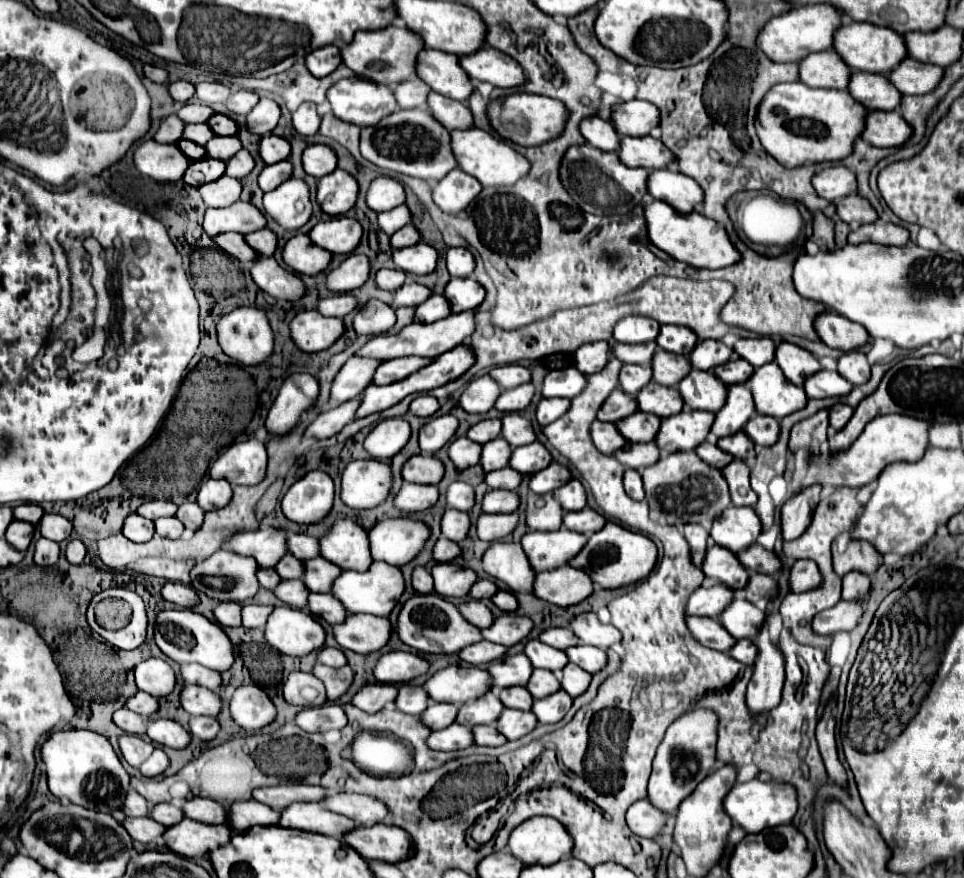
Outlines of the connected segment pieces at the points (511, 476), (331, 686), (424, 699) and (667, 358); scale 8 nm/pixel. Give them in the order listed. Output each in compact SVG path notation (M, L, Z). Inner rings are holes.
M510 467L490 471L484 477L484 481L490 489L506 489L506 491L514 491L520 485L520 479L522 479L522 475L518 471L512 471Z
M316 663L312 669L312 675L324 683L328 701L336 701L352 685L352 669L348 665L344 665L340 669L332 669L332 667Z
M408 683L400 685L394 705L402 713L420 715L420 711L424 711L424 707L428 707L428 693L416 685L408 685Z
M656 349L652 357L652 381L664 387L676 387L684 375L688 375L692 367L688 367L688 357L672 355L664 349Z

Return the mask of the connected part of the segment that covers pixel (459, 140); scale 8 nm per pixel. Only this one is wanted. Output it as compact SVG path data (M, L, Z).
M468 127L468 129L454 129L450 131L452 137L452 153L456 157L458 167L476 177L482 187L500 187L500 185L512 185L516 179L522 179L528 173L528 161L516 153L506 141L494 139L490 133L478 129L478 127Z

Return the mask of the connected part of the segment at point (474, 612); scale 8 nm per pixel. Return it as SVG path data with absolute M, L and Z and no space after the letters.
M464 601L464 603L460 603L458 605L458 611L464 615L464 619L468 621L468 623L472 623L474 627L478 627L478 629L484 629L484 627L490 627L492 625L492 613L490 613L490 609L484 605L484 603L480 603L480 601Z

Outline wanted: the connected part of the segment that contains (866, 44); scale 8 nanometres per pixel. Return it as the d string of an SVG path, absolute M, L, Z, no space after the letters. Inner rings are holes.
M846 21L842 23L834 33L834 51L848 63L848 67L856 71L868 71L868 73L880 73L886 75L900 59L904 59L904 37L888 27L878 27L872 23L856 23Z

